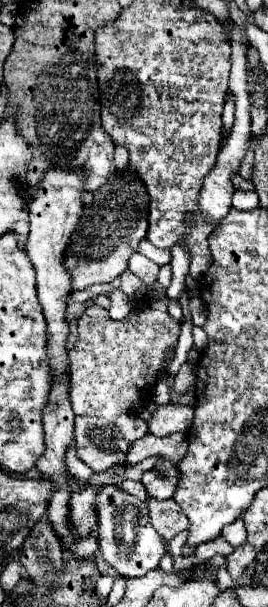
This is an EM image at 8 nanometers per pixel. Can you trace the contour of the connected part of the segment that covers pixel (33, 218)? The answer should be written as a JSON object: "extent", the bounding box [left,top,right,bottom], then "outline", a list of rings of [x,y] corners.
{"extent":[25,169,85,381],"outline":[[[49,169],[35,191],[33,203],[29,205],[31,233],[25,243],[25,251],[37,273],[37,297],[47,321],[45,351],[47,351],[51,381],[59,379],[59,375],[69,373],[69,363],[67,363],[69,323],[65,319],[65,309],[67,309],[67,297],[71,295],[71,275],[63,265],[63,257],[65,257],[67,243],[81,219],[83,203],[79,197],[83,195],[83,185],[85,185],[85,173],[81,169],[75,169],[75,171]]]}

